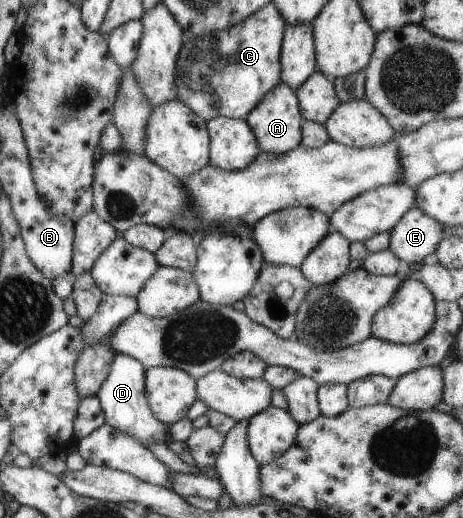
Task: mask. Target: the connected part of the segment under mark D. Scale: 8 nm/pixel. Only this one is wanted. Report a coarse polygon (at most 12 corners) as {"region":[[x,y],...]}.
{"region":[[116,354],[96,397],[105,424],[147,446],[171,442],[144,395],[145,369]]}

